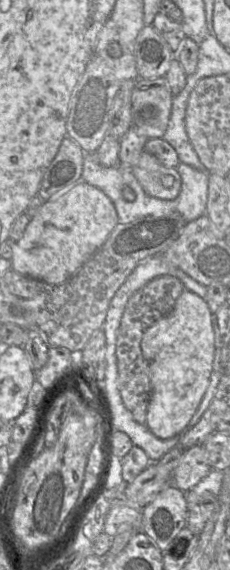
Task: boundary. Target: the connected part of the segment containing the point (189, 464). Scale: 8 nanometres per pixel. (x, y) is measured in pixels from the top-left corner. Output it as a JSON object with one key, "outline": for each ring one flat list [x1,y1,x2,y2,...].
{"outline":[[203,445,186,449,179,465,172,472,172,484,182,491,189,491,212,470]]}

